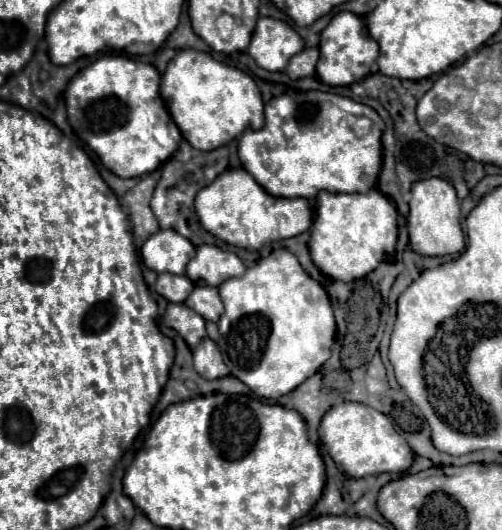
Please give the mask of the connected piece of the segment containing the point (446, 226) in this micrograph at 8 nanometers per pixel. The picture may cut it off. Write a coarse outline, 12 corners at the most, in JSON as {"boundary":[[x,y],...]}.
{"boundary":[[452,184],[412,186],[410,248],[422,256],[464,250]]}

